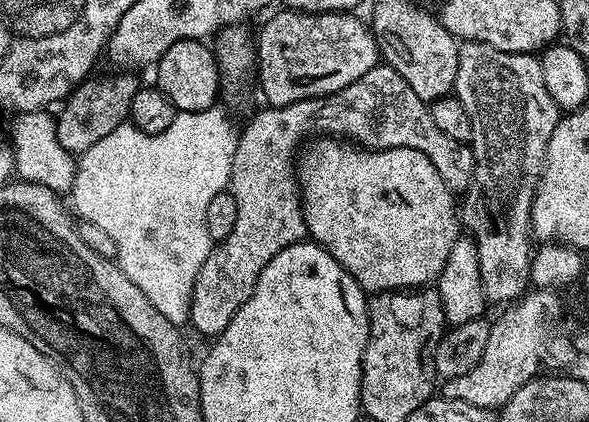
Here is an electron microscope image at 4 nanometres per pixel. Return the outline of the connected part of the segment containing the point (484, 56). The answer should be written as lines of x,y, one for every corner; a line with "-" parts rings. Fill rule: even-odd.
482,42
460,43
455,96
463,108
467,108
467,116
471,116
471,149
475,156
473,179
469,189
464,191
465,203
462,201
459,206
459,222
464,229
465,226
469,229
466,230
468,237
473,239
479,252
479,276
486,299
490,303
509,304
522,297
531,286
529,267
535,253
531,208
533,199
537,197
541,174
545,170
551,132
555,132
563,114
558,110
555,100
551,100
547,84
543,84
540,57
499,52
499,48
491,48
491,44

